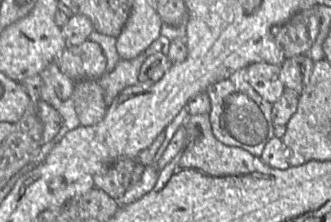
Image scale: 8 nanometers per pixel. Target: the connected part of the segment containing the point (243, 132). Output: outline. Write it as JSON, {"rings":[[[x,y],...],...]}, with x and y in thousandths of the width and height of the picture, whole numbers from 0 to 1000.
{"rings":[[[743,306],[722,311],[692,351],[631,387],[619,419],[637,455],[628,523],[650,622],[677,653],[731,667],[785,712],[807,640],[831,617],[822,468],[758,392],[746,365]]]}

